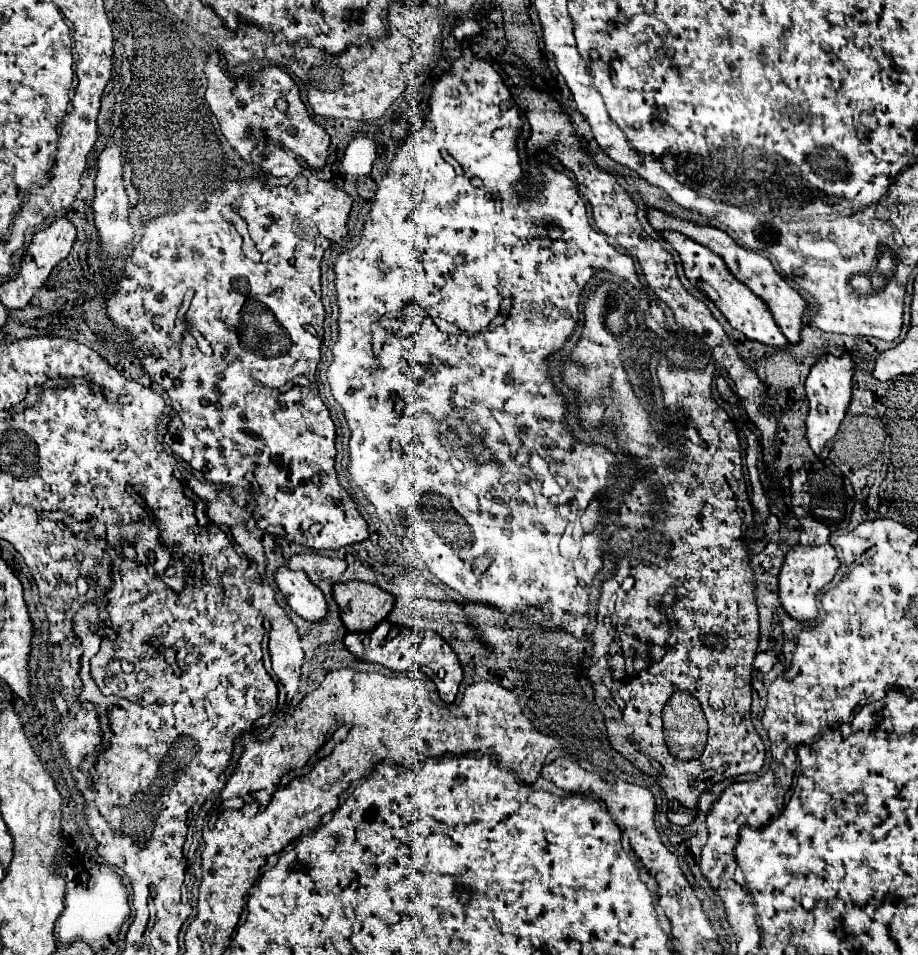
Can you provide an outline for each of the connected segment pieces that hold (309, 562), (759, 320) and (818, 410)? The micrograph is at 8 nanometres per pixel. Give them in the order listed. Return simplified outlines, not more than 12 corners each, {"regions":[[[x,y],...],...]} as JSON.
{"regions":[[[298,554],[290,570],[302,570],[316,584],[346,570],[342,558]],[[680,232],[660,238],[680,254],[692,284],[750,340],[786,346],[770,310],[730,276],[724,260]],[[824,354],[808,372],[806,438],[836,436],[852,398],[852,358]]]}

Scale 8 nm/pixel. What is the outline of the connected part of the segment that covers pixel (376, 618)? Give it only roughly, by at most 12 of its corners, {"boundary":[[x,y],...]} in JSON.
{"boundary":[[368,582],[334,584],[350,632],[386,620],[392,594]]}

